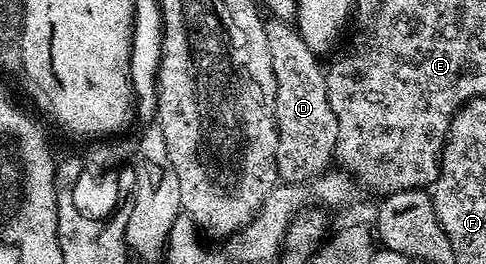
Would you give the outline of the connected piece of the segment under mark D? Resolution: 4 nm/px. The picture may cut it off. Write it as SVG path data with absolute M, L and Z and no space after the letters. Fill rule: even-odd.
M268 20L266 43L277 85L275 122L278 143L275 162L278 175L284 184L311 181L330 168L337 141L337 119L329 107L326 74L317 63L318 56L299 37L298 30L292 24Z

